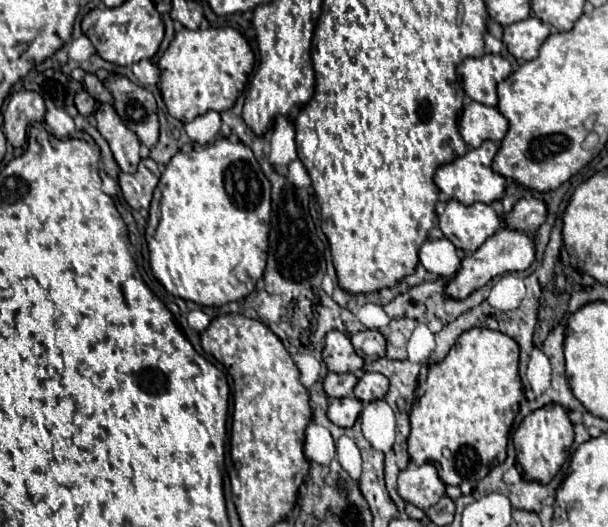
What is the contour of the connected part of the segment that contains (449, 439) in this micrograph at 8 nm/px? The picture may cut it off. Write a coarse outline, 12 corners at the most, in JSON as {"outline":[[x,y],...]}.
{"outline":[[471,328],[429,366],[409,456],[445,484],[505,462],[519,346]]}

